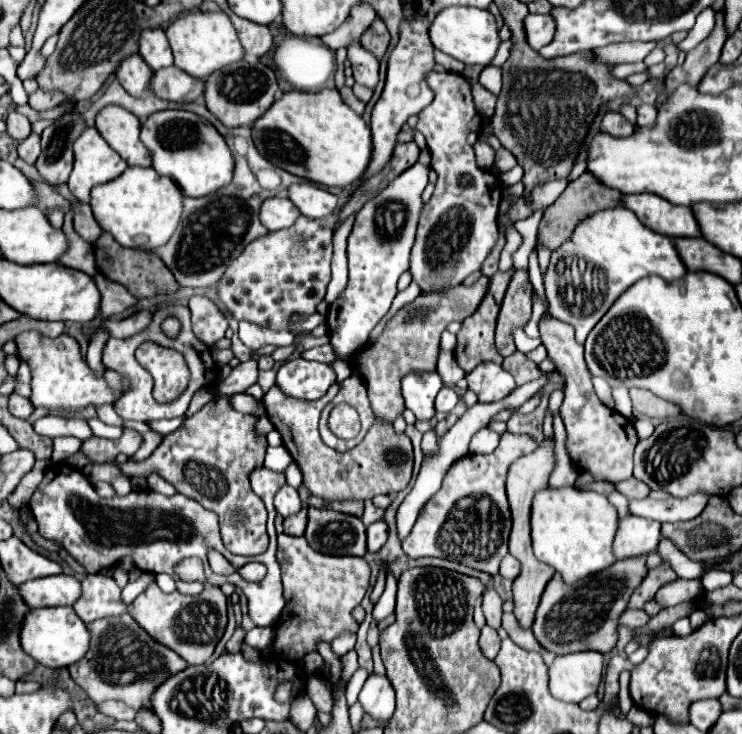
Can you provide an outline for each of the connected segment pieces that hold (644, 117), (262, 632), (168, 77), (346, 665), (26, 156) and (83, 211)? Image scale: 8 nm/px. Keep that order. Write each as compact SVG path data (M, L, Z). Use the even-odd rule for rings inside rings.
M642 104L642 106L638 106L636 112L638 112L638 118L636 118L638 126L650 126L656 120L656 108L654 106Z
M268 626L268 628L252 628L252 630L246 634L244 642L250 644L252 648L256 648L256 650L262 650L262 648L266 648L266 646L272 646L272 636L274 636L274 632L272 632L270 626Z
M168 66L154 70L150 90L154 96L162 100L186 104L186 102L194 102L204 94L204 80L192 78L190 74L182 72L176 66Z
M353 649L342 657L342 678L348 681L358 668L358 656Z
M30 134L26 140L20 142L20 146L18 146L18 156L20 156L24 162L34 164L36 158L38 158L38 154L40 154L40 136Z
M88 206L88 208L72 208L72 212L74 212L74 228L76 228L76 232L78 232L88 244L92 244L92 242L98 238L98 234L102 234L102 230L100 230L100 226L96 224L90 206Z

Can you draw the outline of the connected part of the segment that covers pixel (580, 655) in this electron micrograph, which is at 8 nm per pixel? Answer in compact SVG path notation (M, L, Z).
M574 652L556 656L548 666L550 694L564 702L580 702L594 694L602 682L604 656L600 652Z

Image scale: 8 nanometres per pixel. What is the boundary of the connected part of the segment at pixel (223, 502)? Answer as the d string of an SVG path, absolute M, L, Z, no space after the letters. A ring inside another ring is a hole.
M214 396L200 412L186 418L176 432L164 436L162 444L148 460L138 464L128 460L126 464L120 464L120 468L128 476L144 478L150 472L158 472L180 494L200 502L218 516L224 546L232 554L262 554L268 548L266 508L264 502L252 492L248 474L264 462L268 444L256 436L254 424L254 416L234 412L228 406L228 396Z

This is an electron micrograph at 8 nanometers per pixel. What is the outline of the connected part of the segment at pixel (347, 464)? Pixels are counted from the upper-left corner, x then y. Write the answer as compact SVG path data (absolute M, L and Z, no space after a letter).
M334 382L328 392L318 400L294 400L284 396L276 386L266 392L264 406L270 422L276 426L276 430L282 436L282 442L286 450L290 452L292 460L300 466L304 474L304 482L308 484L310 492L314 496L332 500L332 498L352 498L352 500L368 500L376 494L396 494L404 490L412 478L412 444L406 434L396 434L392 426L384 426L376 418L370 432L364 436L364 440L348 450L348 452L336 452L328 448L320 434L318 434L318 420L322 408L336 396L338 384Z

